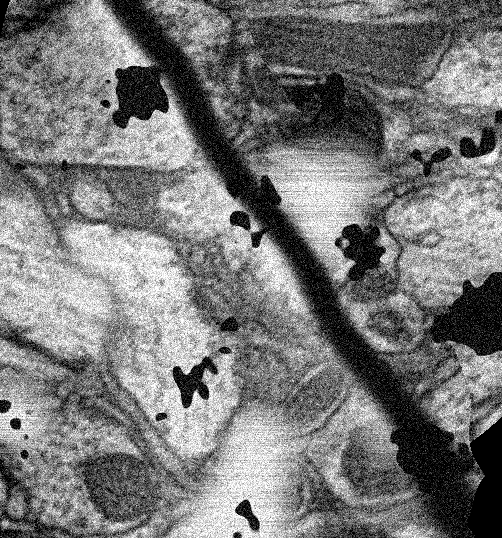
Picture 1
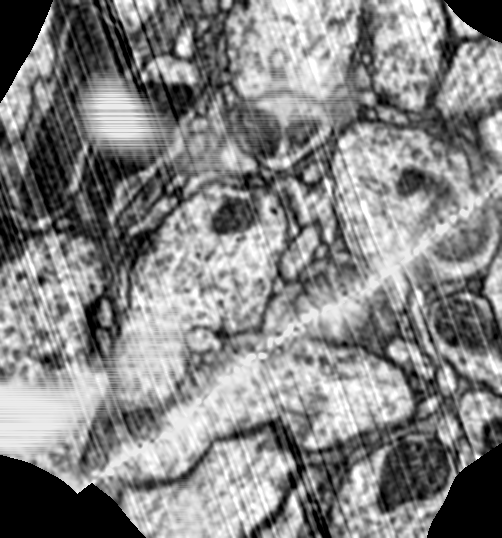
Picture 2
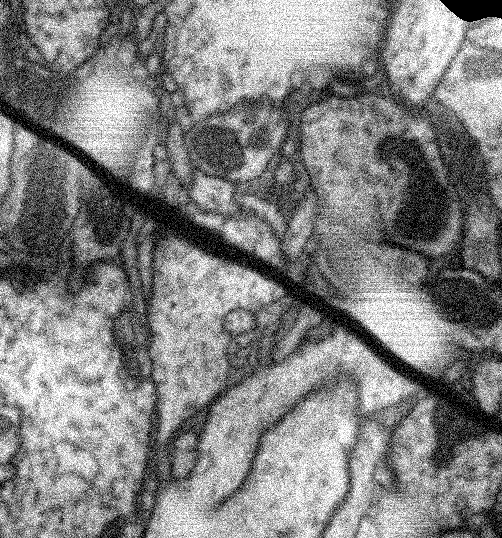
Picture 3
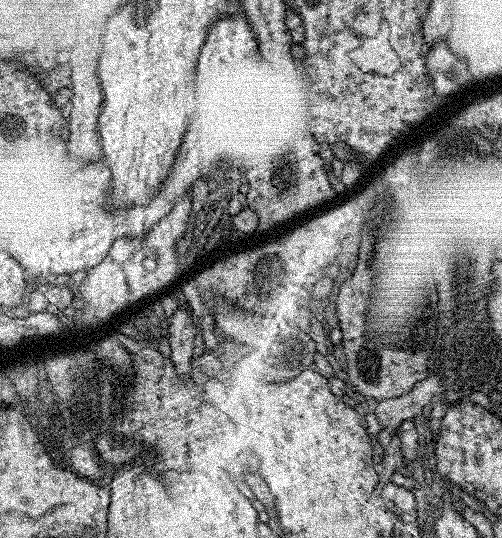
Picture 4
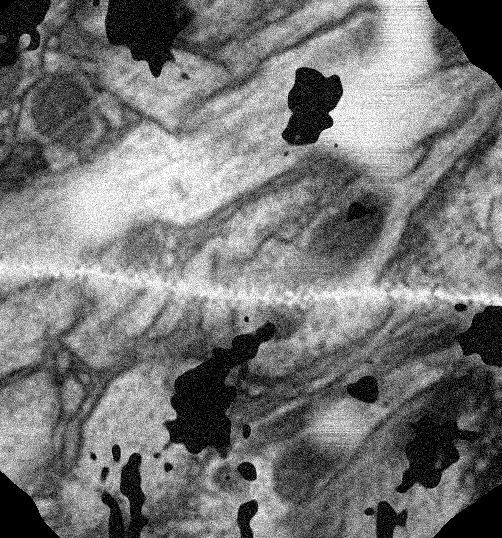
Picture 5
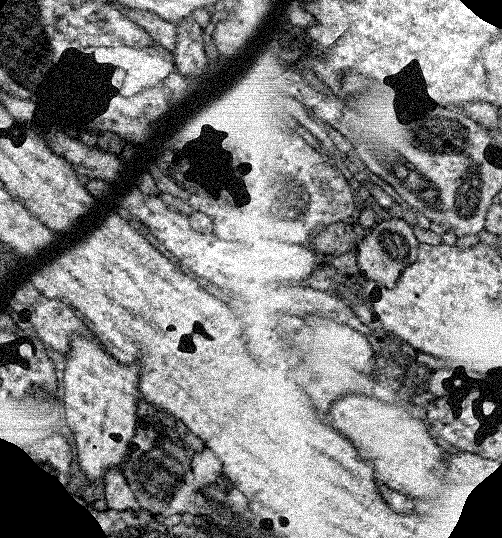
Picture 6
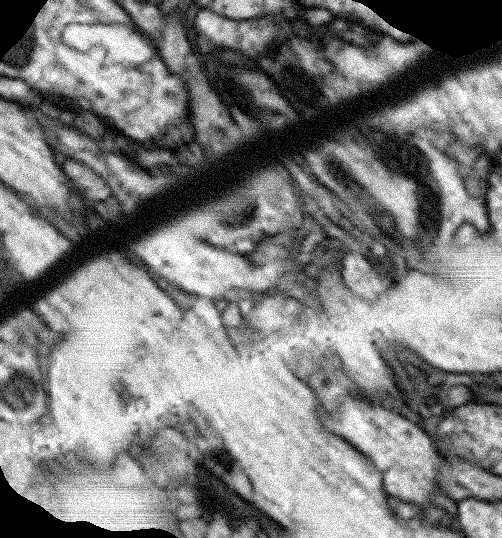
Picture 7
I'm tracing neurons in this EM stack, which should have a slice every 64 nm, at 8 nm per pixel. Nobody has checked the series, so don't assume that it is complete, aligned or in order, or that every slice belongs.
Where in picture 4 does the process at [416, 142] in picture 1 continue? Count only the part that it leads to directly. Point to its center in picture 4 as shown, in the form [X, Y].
[409, 435]

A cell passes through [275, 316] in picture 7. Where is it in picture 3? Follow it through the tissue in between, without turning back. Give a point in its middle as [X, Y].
[284, 176]

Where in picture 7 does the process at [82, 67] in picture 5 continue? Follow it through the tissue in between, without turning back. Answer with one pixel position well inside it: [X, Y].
[127, 472]

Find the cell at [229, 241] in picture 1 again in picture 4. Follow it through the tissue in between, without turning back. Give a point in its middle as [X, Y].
[247, 221]

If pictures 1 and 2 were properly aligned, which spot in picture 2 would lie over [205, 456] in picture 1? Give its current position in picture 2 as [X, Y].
[406, 386]

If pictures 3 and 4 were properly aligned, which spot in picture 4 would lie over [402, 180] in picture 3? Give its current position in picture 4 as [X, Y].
[118, 411]

